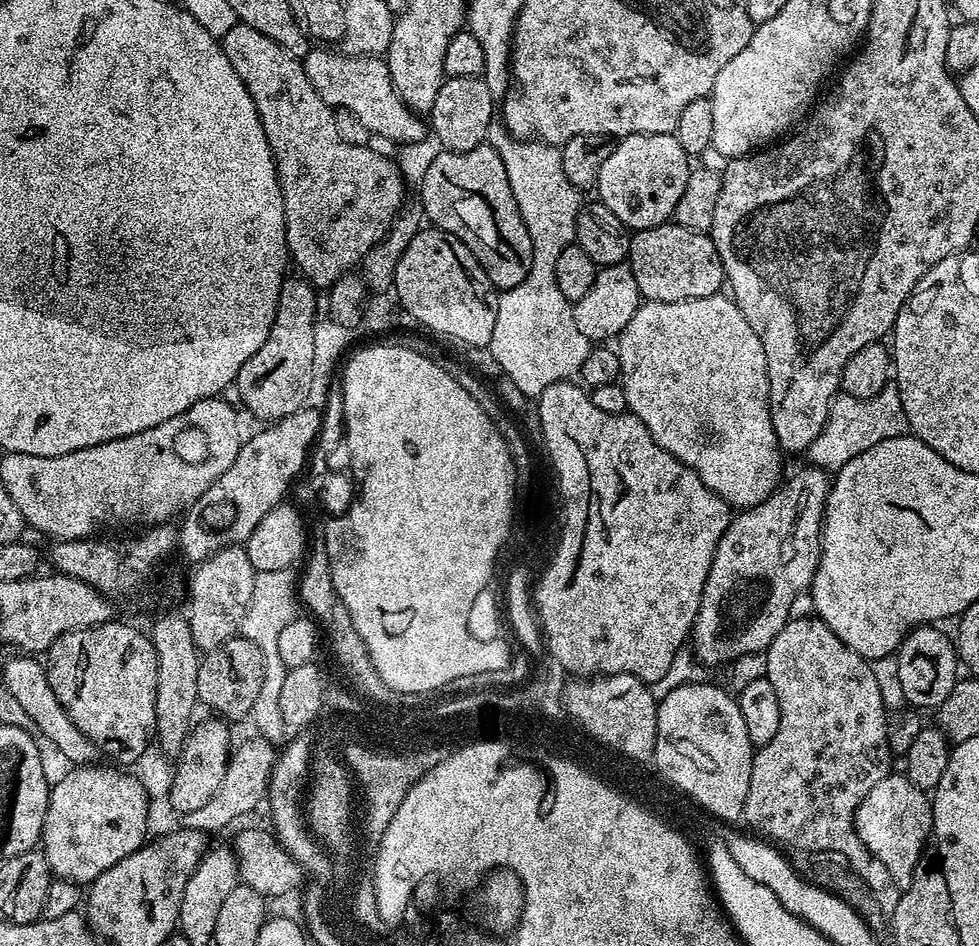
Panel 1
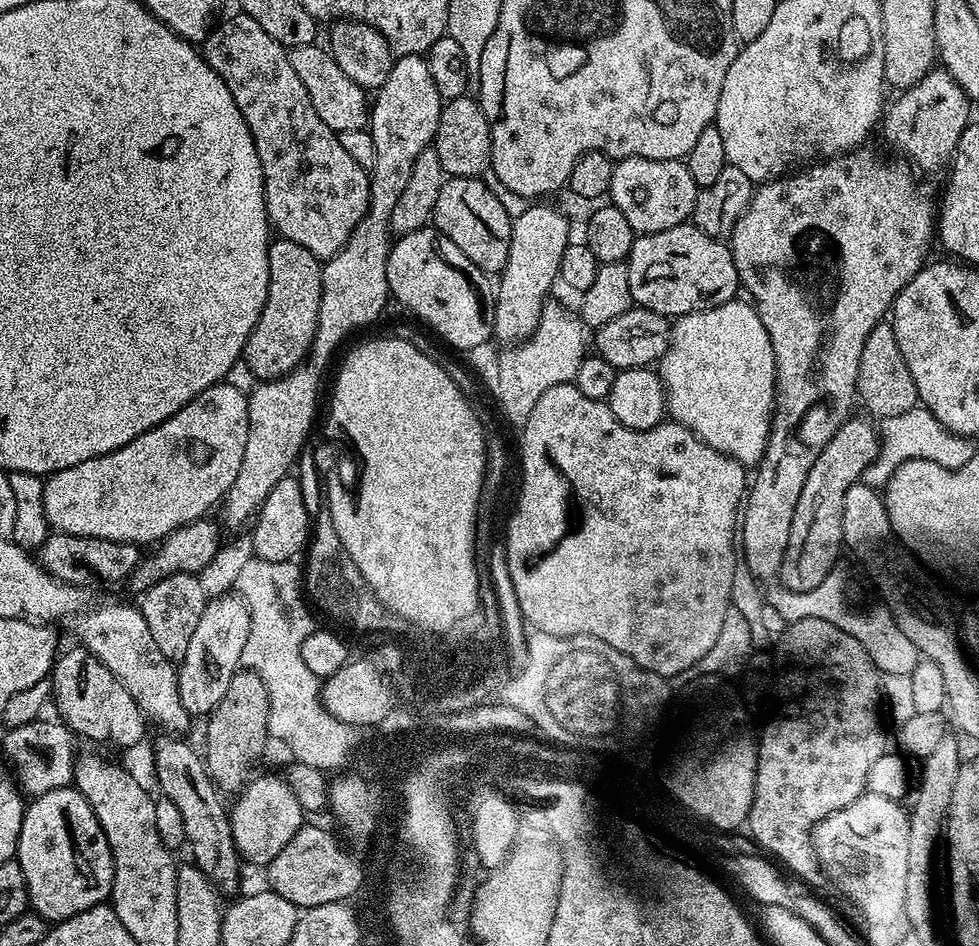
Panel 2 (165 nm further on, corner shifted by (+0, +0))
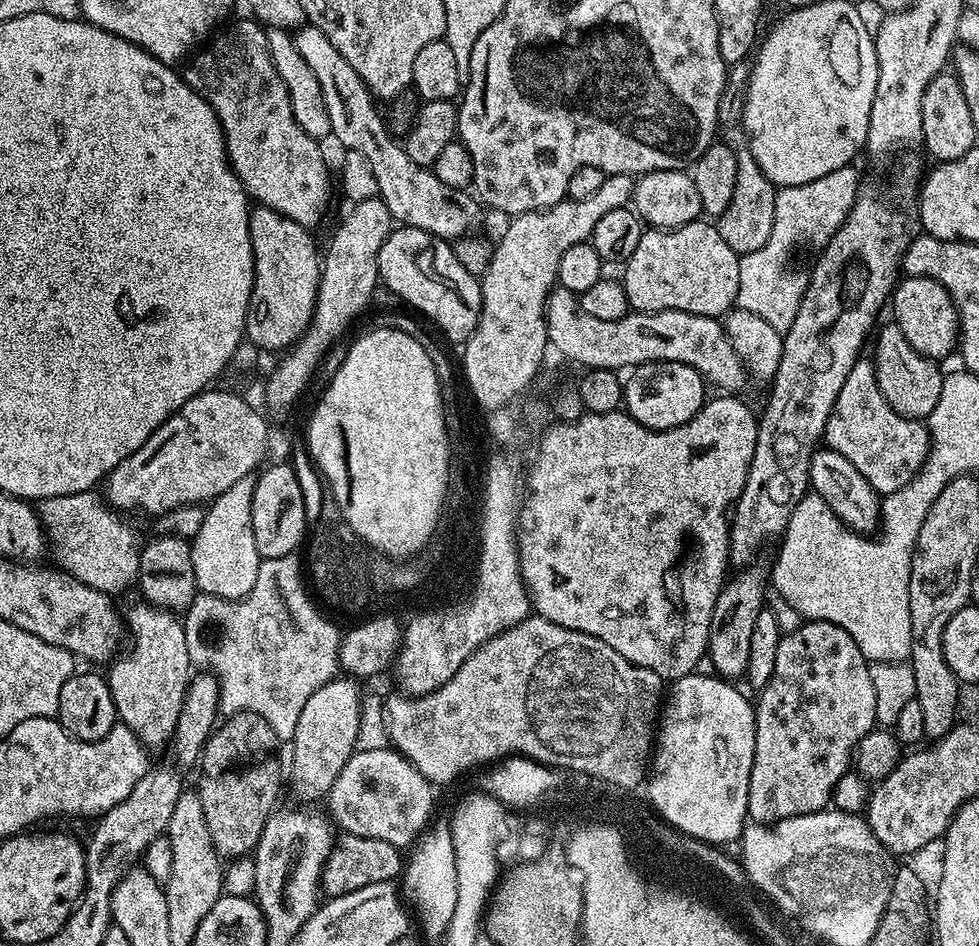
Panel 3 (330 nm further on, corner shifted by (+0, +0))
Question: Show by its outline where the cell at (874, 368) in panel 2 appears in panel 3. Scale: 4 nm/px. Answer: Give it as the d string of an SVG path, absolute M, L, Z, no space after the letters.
M895 322L887 323L881 323L874 336L874 344L876 340L874 363L878 390L882 390L882 398L886 398L886 402L899 416L921 422L927 421L934 406L938 406L938 397L942 394L945 373L940 372L941 365L937 361L928 356L918 355L914 346L906 342L906 334L902 334L902 330Z

